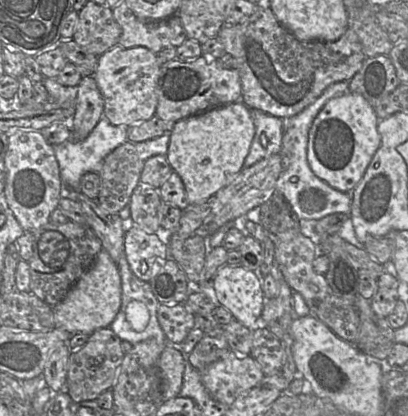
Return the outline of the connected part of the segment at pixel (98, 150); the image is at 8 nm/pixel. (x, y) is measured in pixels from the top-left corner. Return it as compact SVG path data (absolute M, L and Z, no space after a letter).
M104 116L83 141L69 139L54 145L63 184L80 189L81 177L86 173L99 173L104 158L128 141L126 125L112 125Z

